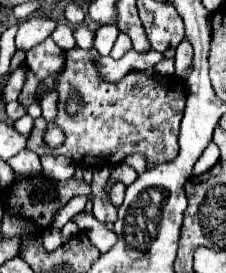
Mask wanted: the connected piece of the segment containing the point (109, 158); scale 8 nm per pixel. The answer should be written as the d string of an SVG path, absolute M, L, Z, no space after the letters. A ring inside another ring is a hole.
M74 47L67 51L65 70L57 78L57 92L59 92L59 114L55 124L63 130L65 142L59 148L49 148L43 140L45 136L45 120L37 118L33 134L29 136L27 148L41 154L63 154L69 156L75 164L85 164L91 168L99 166L113 166L119 164L133 152L143 152L147 160L153 160L155 165L169 162L179 152L177 134L179 134L179 120L183 118L185 110L185 88L181 82L175 82L175 76L159 76L159 74L143 74L131 72L119 82L107 82L99 76L95 66L95 54L91 50ZM77 92L83 110L71 116L65 106L69 94Z

